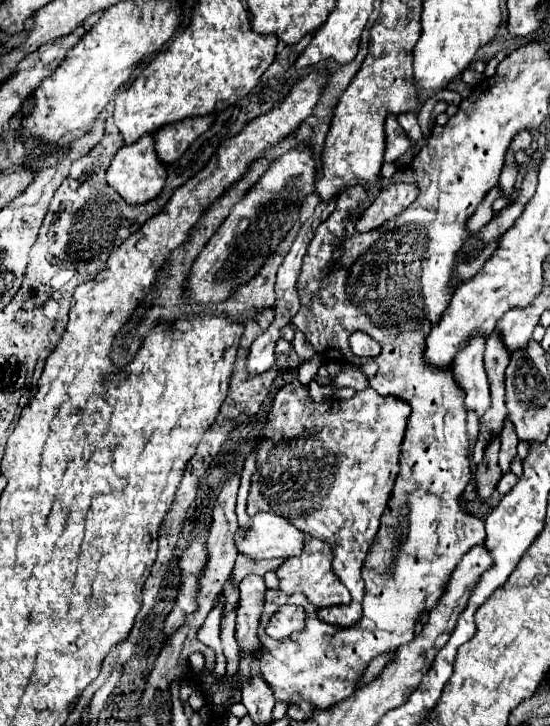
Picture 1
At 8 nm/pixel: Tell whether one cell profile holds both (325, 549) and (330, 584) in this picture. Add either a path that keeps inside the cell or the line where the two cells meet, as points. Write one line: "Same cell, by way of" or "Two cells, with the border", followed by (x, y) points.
Same cell, by way of (321, 570), (310, 583), (315, 586), (331, 589)

